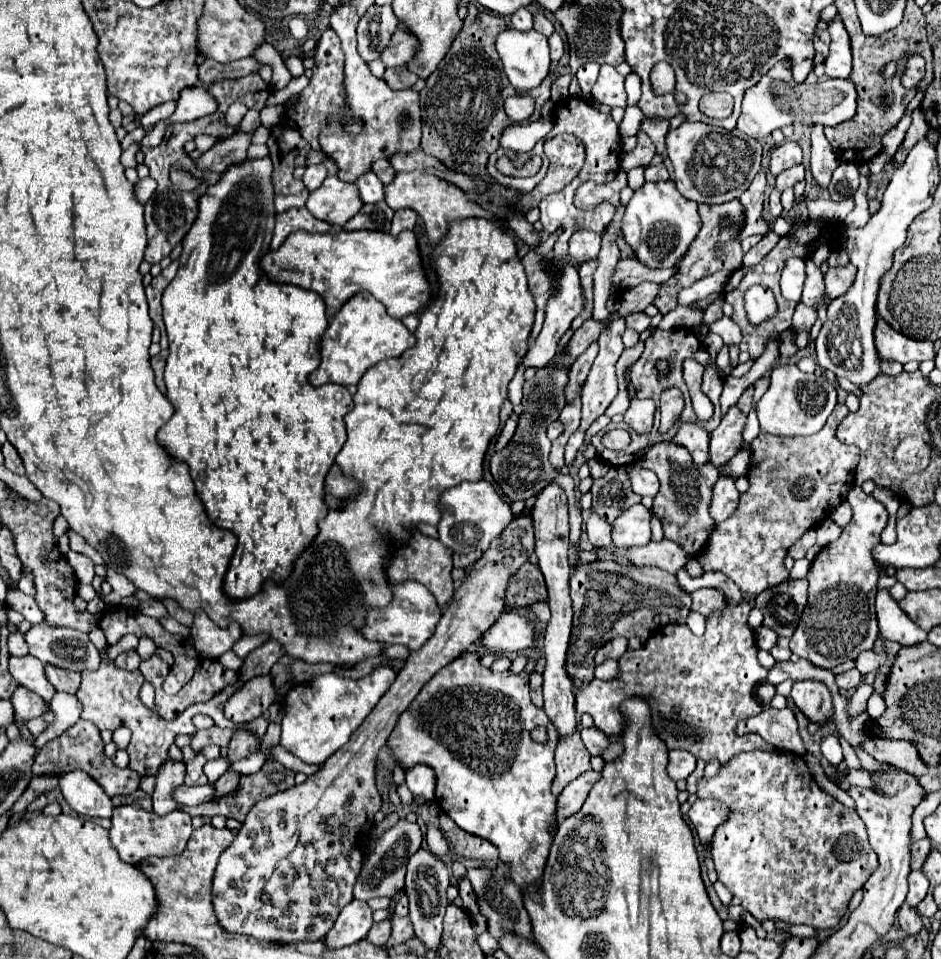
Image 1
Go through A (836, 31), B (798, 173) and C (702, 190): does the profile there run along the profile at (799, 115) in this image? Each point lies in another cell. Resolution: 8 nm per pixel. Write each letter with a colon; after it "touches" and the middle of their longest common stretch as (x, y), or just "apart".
A: touches (840, 78)
B: apart
C: touches (746, 134)

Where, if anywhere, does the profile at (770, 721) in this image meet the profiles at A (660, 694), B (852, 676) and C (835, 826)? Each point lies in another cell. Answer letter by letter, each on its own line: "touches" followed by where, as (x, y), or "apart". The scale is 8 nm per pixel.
A: touches (754, 731)
B: apart
C: touches (790, 752)

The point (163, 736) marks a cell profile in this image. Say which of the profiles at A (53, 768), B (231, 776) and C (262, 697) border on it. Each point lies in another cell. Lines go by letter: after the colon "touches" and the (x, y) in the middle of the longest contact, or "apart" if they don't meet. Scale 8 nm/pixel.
A: touches (91, 721)
B: apart
C: touches (231, 720)

